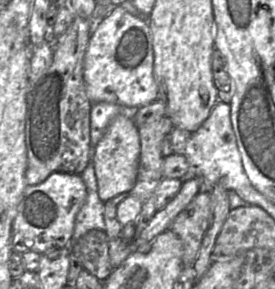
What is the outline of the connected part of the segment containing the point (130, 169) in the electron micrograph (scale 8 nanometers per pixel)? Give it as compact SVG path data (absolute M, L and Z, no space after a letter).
M124 115L114 117L98 142L93 158L98 195L103 202L107 202L121 193L129 192L134 187L140 152L140 136L133 120Z

